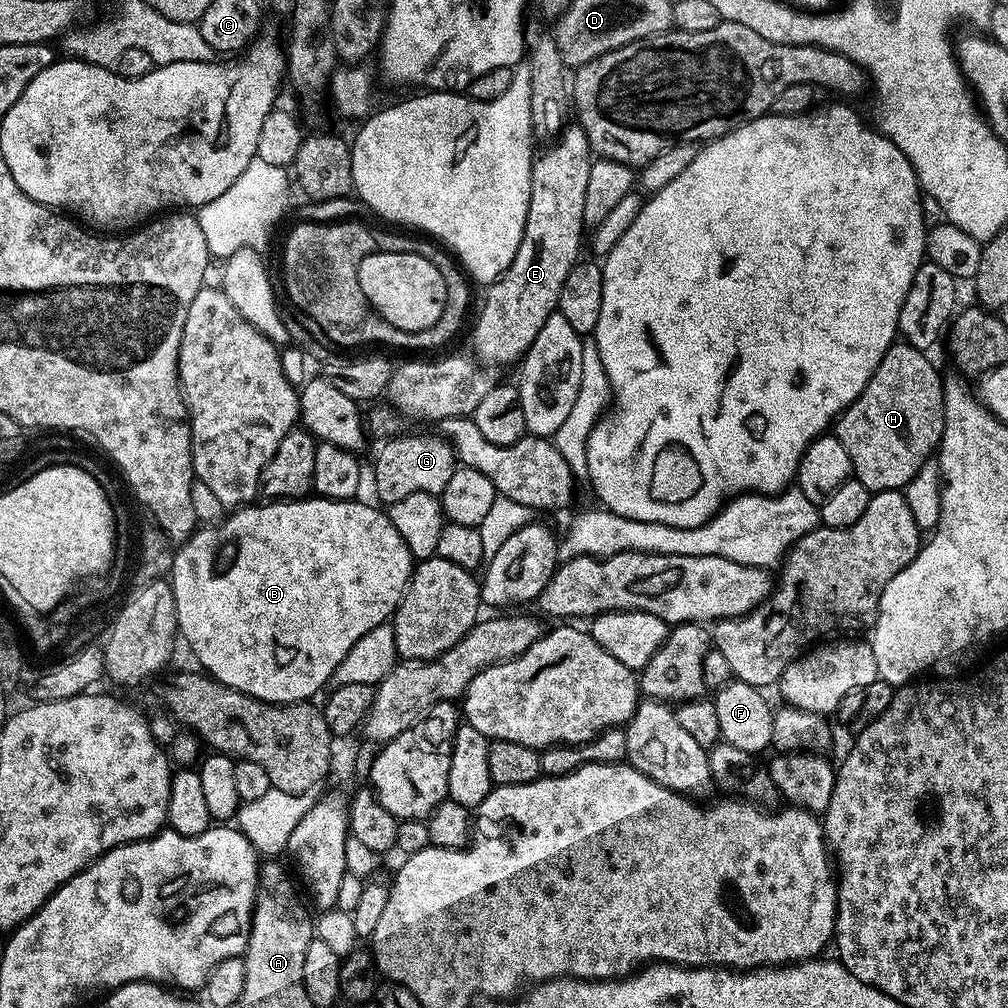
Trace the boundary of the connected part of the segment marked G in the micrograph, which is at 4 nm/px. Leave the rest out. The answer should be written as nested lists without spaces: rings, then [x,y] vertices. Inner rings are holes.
[[[393,435],[385,439],[376,456],[376,496],[384,506],[402,502],[409,494],[429,492],[439,496],[446,490],[446,482],[456,472],[458,461],[456,451],[443,435],[436,436],[400,436]]]

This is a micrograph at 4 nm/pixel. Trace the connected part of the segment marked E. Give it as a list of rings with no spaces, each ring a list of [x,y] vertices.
[[[579,126],[565,127],[549,144],[552,145],[532,161],[532,193],[518,254],[487,289],[488,297],[472,332],[475,355],[488,366],[523,361],[534,338],[538,338],[538,330],[542,330],[542,322],[557,311],[566,274],[578,263],[576,255],[586,231],[582,202],[586,202],[586,182],[594,153]]]

